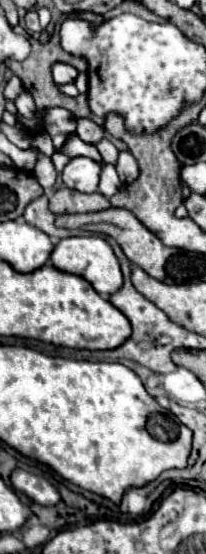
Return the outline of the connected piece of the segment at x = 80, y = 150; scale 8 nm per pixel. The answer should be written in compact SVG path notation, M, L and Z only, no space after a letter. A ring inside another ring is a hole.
M76 132L68 136L68 140L64 142L62 148L58 148L58 150L52 148L52 150L50 150L50 146L48 146L46 154L50 156L50 154L54 154L54 152L62 152L62 154L66 154L66 156L70 156L70 158L76 158L76 156L88 156L88 158L92 158L92 160L96 160L96 162L100 160L100 154L98 154L96 146L84 142Z

